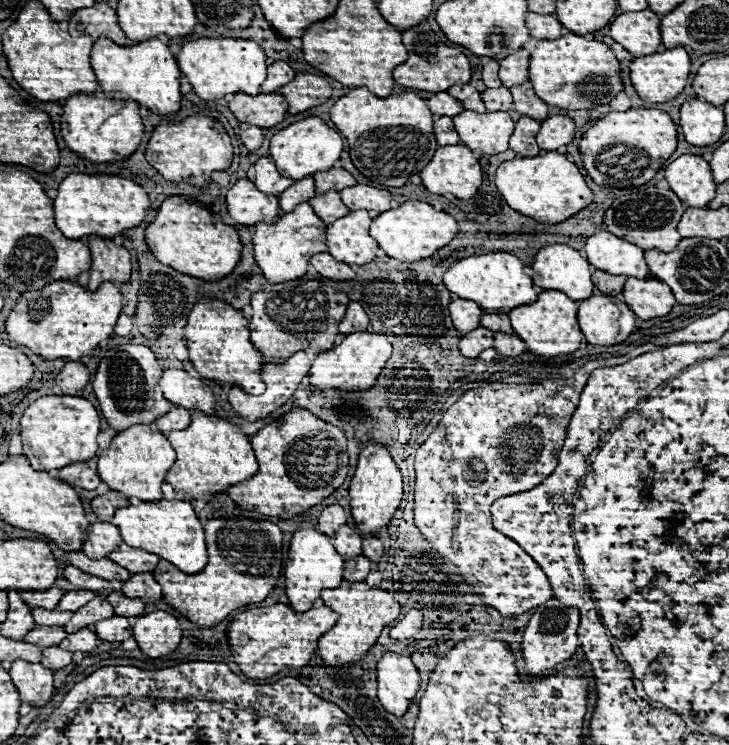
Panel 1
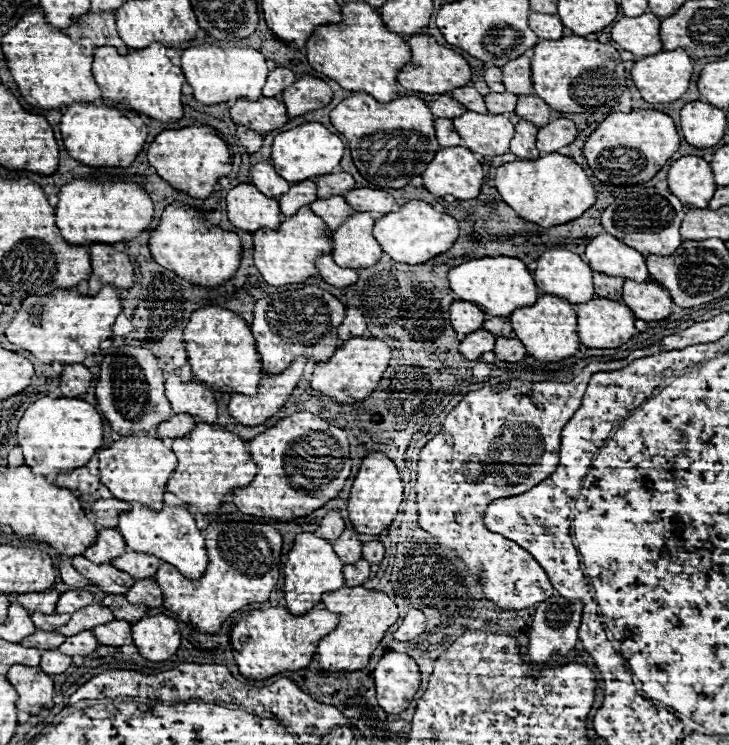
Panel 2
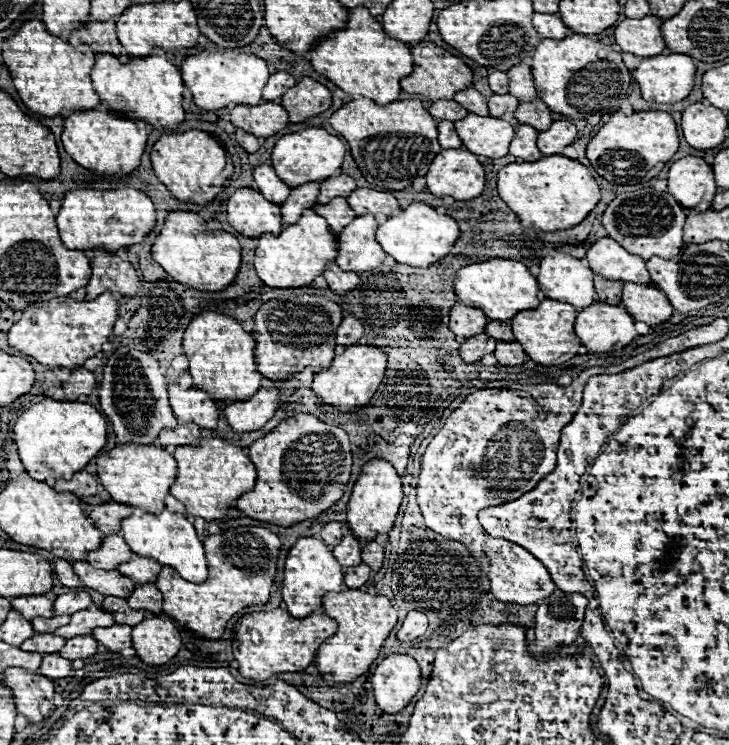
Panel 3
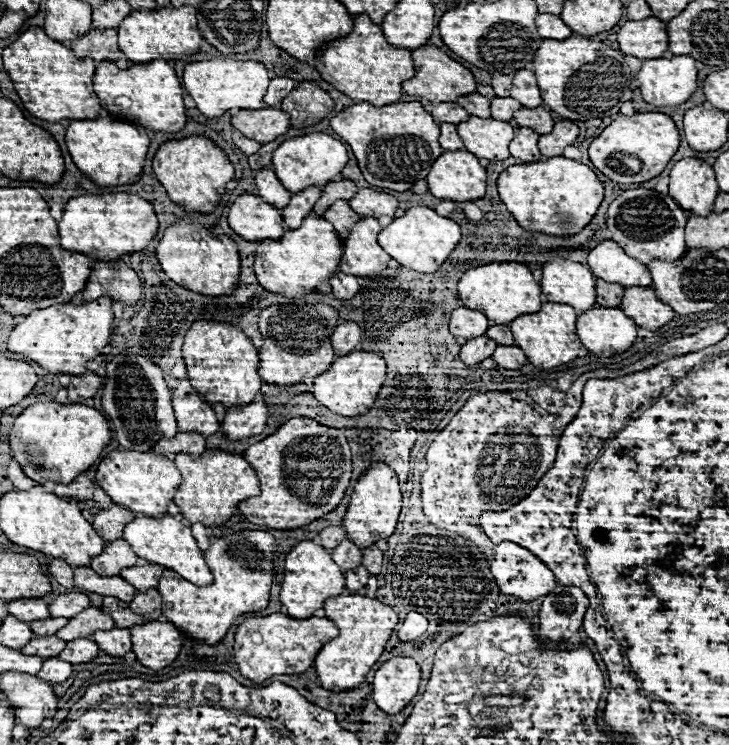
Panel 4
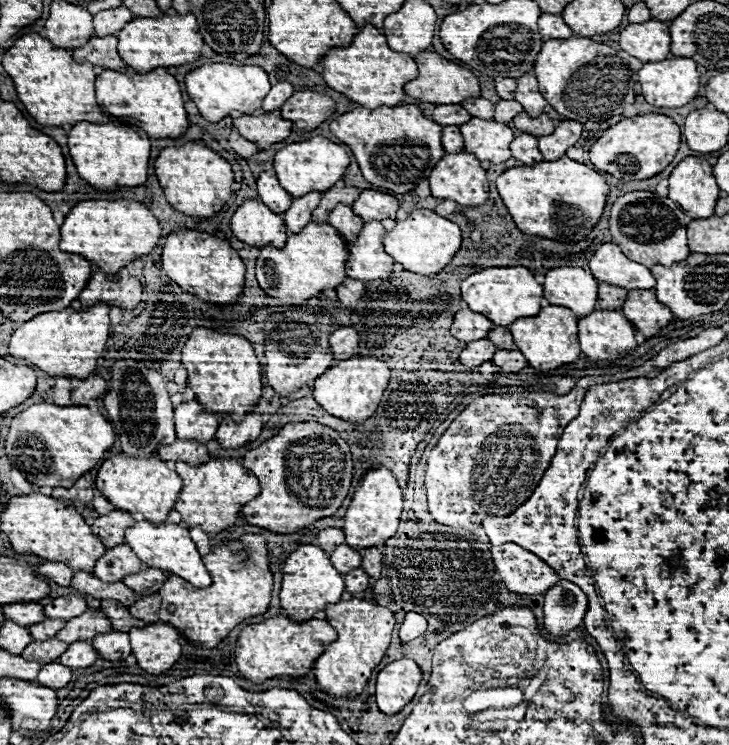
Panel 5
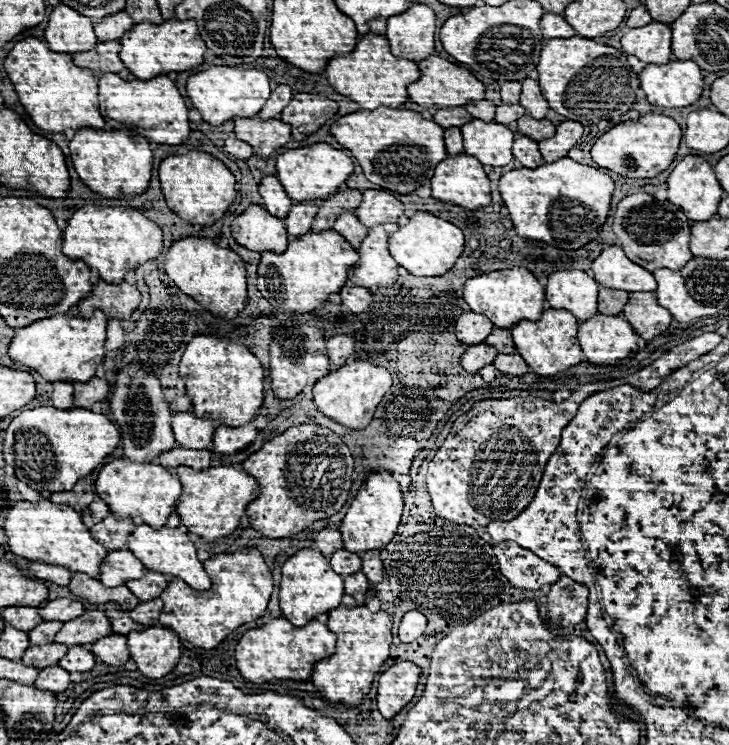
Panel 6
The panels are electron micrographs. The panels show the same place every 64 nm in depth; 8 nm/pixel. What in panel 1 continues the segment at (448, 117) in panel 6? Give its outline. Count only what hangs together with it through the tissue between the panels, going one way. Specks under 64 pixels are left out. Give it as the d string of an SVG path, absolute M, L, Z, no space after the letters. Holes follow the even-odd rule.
M448 92L432 94L428 98L428 106L430 106L432 114L436 114L436 116L458 116L458 112L464 110L464 106L456 98L452 98Z

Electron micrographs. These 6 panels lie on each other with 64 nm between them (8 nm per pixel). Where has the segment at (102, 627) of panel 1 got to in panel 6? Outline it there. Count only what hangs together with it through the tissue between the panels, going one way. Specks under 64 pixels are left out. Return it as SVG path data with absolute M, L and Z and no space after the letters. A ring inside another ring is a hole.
M122 634L104 636L102 640L90 644L90 650L96 654L98 660L102 660L102 662L106 662L110 666L122 666L130 658L126 636L122 636Z

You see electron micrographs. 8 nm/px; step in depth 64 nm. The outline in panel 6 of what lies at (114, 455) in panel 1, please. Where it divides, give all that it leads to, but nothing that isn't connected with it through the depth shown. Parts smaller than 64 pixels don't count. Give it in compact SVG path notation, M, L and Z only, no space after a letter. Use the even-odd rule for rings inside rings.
M116 458L100 470L96 478L96 492L110 506L114 516L140 516L152 528L162 528L166 518L172 514L172 508L176 508L176 500L180 498L180 480L160 464L140 464L128 458Z

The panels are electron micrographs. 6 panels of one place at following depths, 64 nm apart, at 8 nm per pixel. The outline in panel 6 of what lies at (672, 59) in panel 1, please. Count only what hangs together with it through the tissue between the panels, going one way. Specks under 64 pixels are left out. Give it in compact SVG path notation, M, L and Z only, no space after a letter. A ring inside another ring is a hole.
M672 60L668 64L648 64L640 74L640 88L646 92L646 100L660 108L684 108L694 104L704 88L702 74L692 60Z

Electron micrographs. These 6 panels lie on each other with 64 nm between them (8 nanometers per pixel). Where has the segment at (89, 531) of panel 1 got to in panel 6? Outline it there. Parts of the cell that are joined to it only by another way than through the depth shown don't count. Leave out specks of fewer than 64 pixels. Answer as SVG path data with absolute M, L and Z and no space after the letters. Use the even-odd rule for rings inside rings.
M110 550L100 564L100 582L110 588L138 580L142 574L144 564L128 550Z

